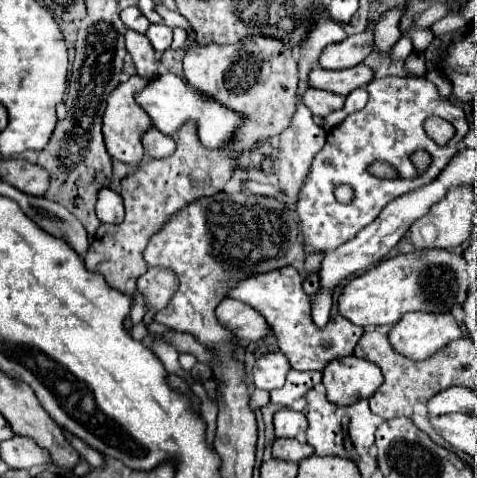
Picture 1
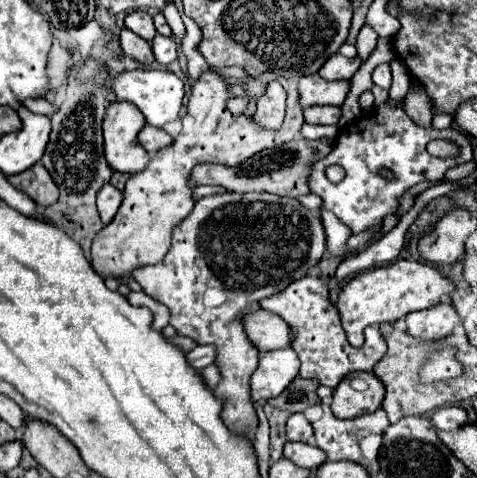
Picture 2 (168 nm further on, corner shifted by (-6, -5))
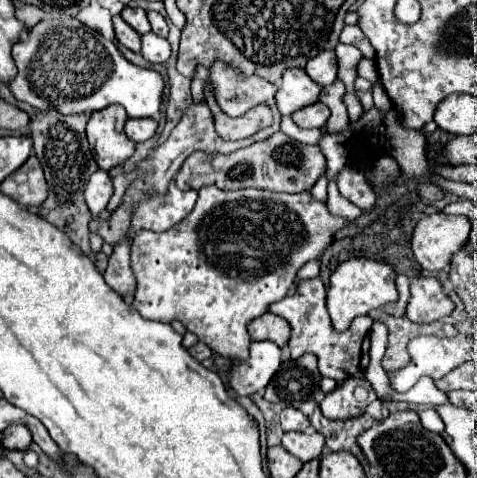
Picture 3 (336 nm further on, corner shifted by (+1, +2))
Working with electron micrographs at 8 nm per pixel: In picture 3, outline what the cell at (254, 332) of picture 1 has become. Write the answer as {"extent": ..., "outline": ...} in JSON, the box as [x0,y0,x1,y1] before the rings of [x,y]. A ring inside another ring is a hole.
{"extent":[248,313,290,347],"outline":[[[264,313],[262,317],[256,317],[248,323],[248,333],[254,341],[268,339],[274,341],[278,347],[284,347],[290,337],[290,325],[274,313]]]}

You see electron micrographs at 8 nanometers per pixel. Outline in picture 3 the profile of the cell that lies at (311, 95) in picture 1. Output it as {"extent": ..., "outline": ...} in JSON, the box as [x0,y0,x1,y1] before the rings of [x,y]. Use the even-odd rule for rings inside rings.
{"extent":[292,103,330,129],"outline":[[[312,103],[312,105],[292,113],[294,123],[298,127],[302,127],[302,129],[312,129],[312,127],[322,129],[326,125],[328,117],[330,117],[330,109],[326,105],[322,105],[322,103]]]}

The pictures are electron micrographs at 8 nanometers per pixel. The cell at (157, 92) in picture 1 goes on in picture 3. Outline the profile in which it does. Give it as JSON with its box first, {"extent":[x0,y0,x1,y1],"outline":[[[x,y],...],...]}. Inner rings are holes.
{"extent":[8,17,164,117],"outline":[[[76,17],[66,19],[42,19],[34,27],[28,29],[28,37],[20,39],[18,45],[12,47],[12,57],[16,63],[16,77],[8,83],[12,95],[18,101],[24,101],[38,111],[52,111],[56,109],[62,115],[84,113],[84,111],[100,111],[108,105],[122,105],[128,117],[156,117],[162,105],[162,91],[164,79],[158,71],[142,69],[128,63],[120,51],[96,29],[80,23]]]}

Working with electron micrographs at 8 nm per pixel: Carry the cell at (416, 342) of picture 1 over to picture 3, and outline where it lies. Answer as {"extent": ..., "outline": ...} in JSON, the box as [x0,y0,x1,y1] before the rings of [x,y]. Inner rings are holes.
{"extent":[406,277,454,323],"outline":[[[416,277],[410,283],[410,293],[406,317],[414,323],[432,323],[454,311],[454,303],[436,277]]]}

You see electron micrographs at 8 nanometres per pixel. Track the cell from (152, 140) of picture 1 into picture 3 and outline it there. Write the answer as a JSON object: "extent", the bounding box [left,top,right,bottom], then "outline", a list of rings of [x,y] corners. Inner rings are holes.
{"extent":[124,119,158,143],"outline":[[[128,119],[124,131],[132,141],[140,143],[140,141],[146,141],[146,139],[154,137],[156,127],[158,127],[156,119]]]}

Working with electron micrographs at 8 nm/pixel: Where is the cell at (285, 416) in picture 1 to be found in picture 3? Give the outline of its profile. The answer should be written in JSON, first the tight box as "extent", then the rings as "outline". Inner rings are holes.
{"extent":[280,407,310,431],"outline":[[[294,407],[284,409],[280,413],[280,421],[282,421],[282,429],[284,431],[306,431],[306,427],[310,425],[308,417],[302,411],[294,409]]]}

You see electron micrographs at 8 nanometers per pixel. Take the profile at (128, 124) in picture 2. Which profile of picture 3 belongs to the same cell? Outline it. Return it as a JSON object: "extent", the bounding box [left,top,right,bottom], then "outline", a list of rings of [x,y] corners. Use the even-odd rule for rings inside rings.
{"extent":[86,105,136,171],"outline":[[[110,105],[108,109],[92,113],[86,125],[86,137],[94,159],[100,169],[110,171],[116,165],[122,165],[134,153],[136,143],[132,143],[124,133],[124,123],[128,115],[120,105]]]}

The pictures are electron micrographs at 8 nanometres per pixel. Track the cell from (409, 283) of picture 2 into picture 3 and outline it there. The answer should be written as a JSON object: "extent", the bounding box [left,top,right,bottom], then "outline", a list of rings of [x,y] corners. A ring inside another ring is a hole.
{"extent":[328,257,396,331],"outline":[[[356,257],[356,259],[348,259],[344,263],[340,263],[332,275],[330,275],[330,285],[328,285],[328,313],[332,317],[332,325],[338,331],[344,331],[350,327],[352,319],[358,315],[368,315],[372,309],[380,309],[386,303],[396,301],[396,271],[392,269],[392,265],[380,263],[380,261],[372,261],[372,259],[364,259],[364,257]]]}

